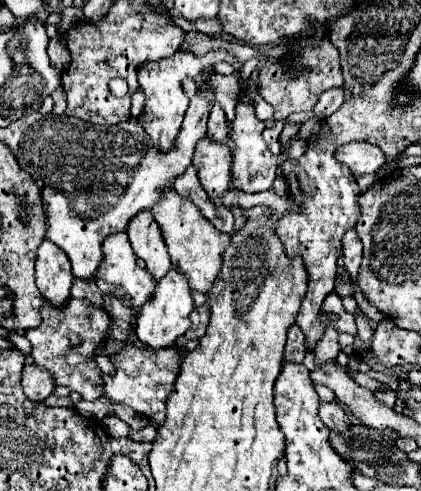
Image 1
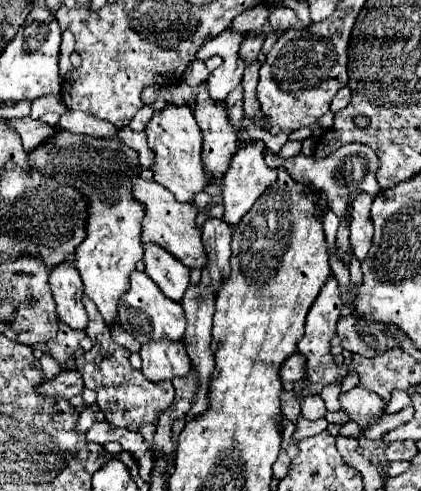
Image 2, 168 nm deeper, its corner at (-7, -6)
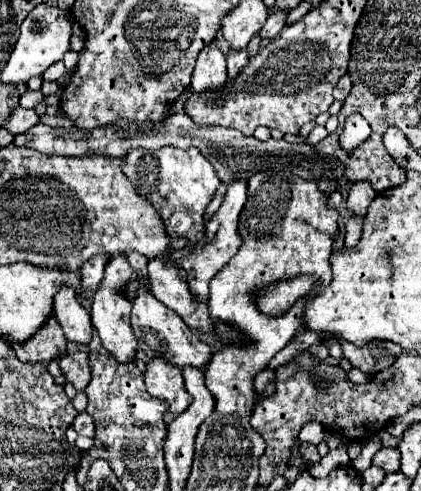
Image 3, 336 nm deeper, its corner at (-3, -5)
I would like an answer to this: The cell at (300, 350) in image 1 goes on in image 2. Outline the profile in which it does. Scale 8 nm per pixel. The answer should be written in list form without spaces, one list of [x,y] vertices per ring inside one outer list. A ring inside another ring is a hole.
[[[293,353],[291,357],[287,357],[279,369],[281,381],[283,385],[287,383],[297,383],[305,377],[305,359],[299,353]]]

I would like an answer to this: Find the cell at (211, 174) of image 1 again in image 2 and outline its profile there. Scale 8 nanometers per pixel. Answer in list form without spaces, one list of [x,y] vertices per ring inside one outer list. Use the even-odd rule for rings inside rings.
[[[205,87],[195,95],[193,115],[203,133],[203,163],[207,171],[215,171],[215,179],[221,179],[237,151],[237,129],[227,119],[225,103],[211,99]]]

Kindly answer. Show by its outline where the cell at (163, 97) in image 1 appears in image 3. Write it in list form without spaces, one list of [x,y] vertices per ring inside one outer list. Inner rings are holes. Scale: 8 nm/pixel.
[[[167,146],[145,154],[149,154],[149,158],[127,158],[123,162],[123,172],[127,174],[135,190],[157,208],[171,238],[187,236],[189,242],[201,240],[205,234],[205,206],[211,202],[215,190],[221,184],[211,162],[207,162],[207,158],[203,158],[203,154],[193,146],[187,150]]]

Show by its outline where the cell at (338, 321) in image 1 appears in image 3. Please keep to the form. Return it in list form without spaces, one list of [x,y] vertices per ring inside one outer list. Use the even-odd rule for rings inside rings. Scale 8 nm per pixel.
[[[375,340],[367,346],[355,346],[349,342],[341,342],[343,356],[349,358],[353,366],[363,370],[365,374],[377,374],[379,370],[391,366],[395,358],[401,354],[401,348],[387,340]]]

